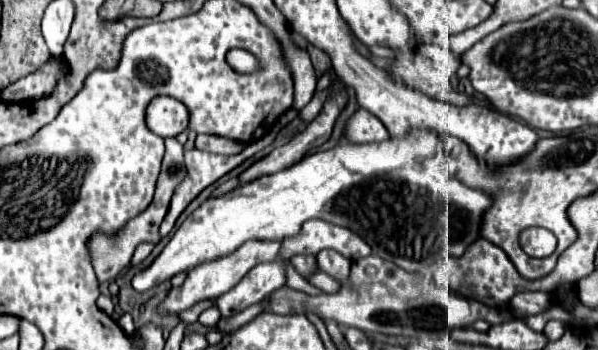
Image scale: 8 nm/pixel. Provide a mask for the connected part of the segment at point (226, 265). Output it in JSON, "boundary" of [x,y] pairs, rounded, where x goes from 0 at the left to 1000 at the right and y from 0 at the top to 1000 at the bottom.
{"boundary":[[[416,689],[416,694],[406,694],[403,706],[396,706],[396,717],[383,723],[383,729],[373,729],[366,740],[339,751],[336,763],[319,769],[309,809],[303,820],[286,826],[286,837],[279,843],[279,854],[269,871],[269,889],[286,889],[289,900],[296,900],[299,889],[339,860],[339,854],[363,854],[370,837],[393,820],[393,809],[400,809],[403,791],[420,763],[426,763],[430,751],[446,746],[446,740],[463,740],[467,734],[467,706],[470,706],[467,689]]]}

